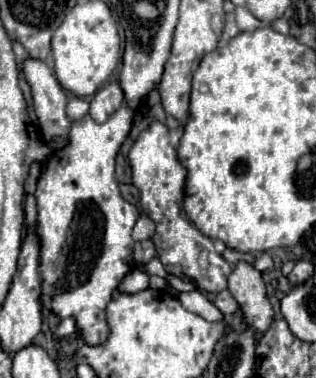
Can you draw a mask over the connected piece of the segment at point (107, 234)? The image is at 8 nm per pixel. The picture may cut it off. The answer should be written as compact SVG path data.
M124 102L124 106L120 106L102 124L94 122L90 114L74 122L68 146L64 150L54 152L46 160L34 194L38 202L38 238L42 244L42 304L58 316L74 316L76 326L82 330L82 338L86 340L86 344L102 344L108 338L108 324L104 316L106 304L108 300L112 300L112 294L126 276L126 272L134 268L132 228L140 218L140 212L134 204L122 198L114 176L114 160L132 128L132 116L134 110Z

